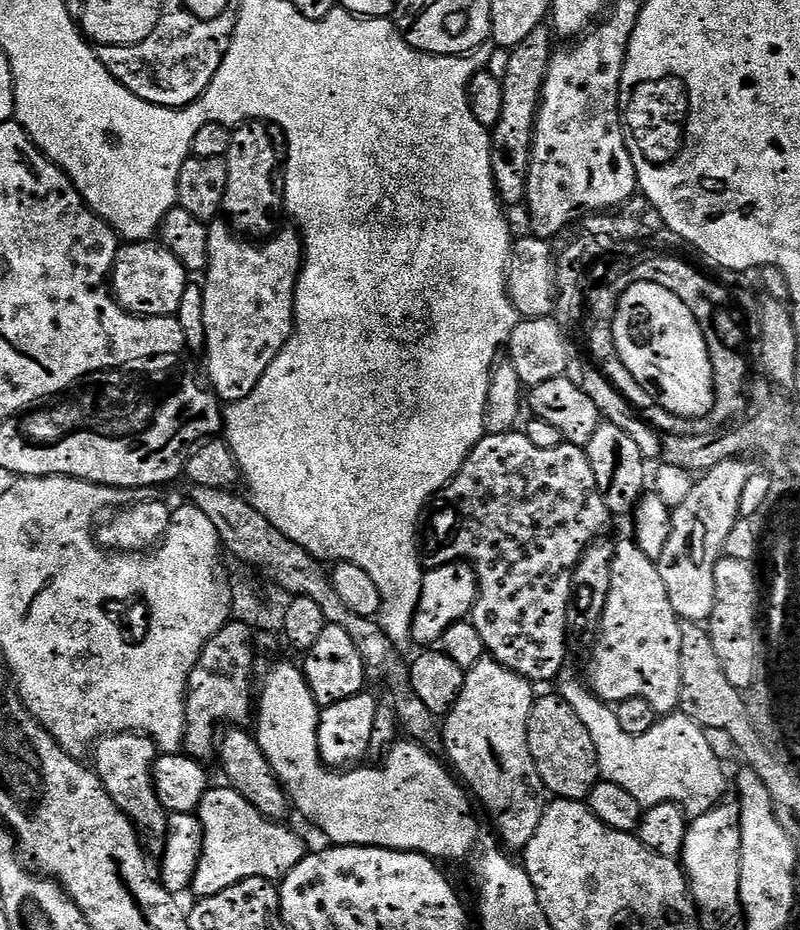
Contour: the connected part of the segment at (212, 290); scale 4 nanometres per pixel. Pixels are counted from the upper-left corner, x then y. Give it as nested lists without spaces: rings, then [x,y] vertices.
[[[217,218],[208,224],[210,258],[202,273],[204,352],[208,356],[206,380],[221,401],[231,402],[249,396],[254,386],[258,386],[262,374],[266,374],[270,362],[278,358],[292,336],[296,319],[296,283],[300,267],[304,265],[304,241],[295,227],[287,227],[257,242],[237,234],[227,219]]]

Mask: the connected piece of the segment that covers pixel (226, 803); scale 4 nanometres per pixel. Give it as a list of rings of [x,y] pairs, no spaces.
[[[230,786],[223,787],[209,787],[198,809],[204,837],[198,870],[190,889],[196,898],[213,896],[246,878],[279,882],[306,855],[306,847],[298,833],[283,828],[283,823],[266,819],[257,808],[250,806],[250,802],[246,802],[246,798],[242,798],[242,794]]]

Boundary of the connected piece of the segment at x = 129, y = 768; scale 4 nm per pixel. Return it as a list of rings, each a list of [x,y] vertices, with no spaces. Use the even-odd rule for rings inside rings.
[[[119,732],[113,736],[104,736],[97,740],[94,745],[94,756],[96,752],[96,764],[94,770],[100,776],[102,786],[110,794],[110,798],[114,798],[114,802],[118,805],[129,820],[136,825],[137,829],[148,832],[156,832],[165,827],[166,813],[164,807],[160,805],[160,799],[156,797],[156,793],[152,790],[152,768],[156,764],[158,749],[156,744],[148,736],[142,736],[138,732]]]

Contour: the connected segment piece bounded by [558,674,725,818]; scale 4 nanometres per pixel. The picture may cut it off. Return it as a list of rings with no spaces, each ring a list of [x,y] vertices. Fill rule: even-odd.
[[[576,676],[559,677],[558,694],[578,714],[582,726],[590,730],[596,762],[601,777],[634,794],[641,806],[678,804],[689,817],[695,818],[721,803],[724,792],[725,765],[714,758],[714,750],[706,743],[704,729],[683,712],[664,714],[646,734],[631,736],[618,726],[613,705],[598,699]]]

